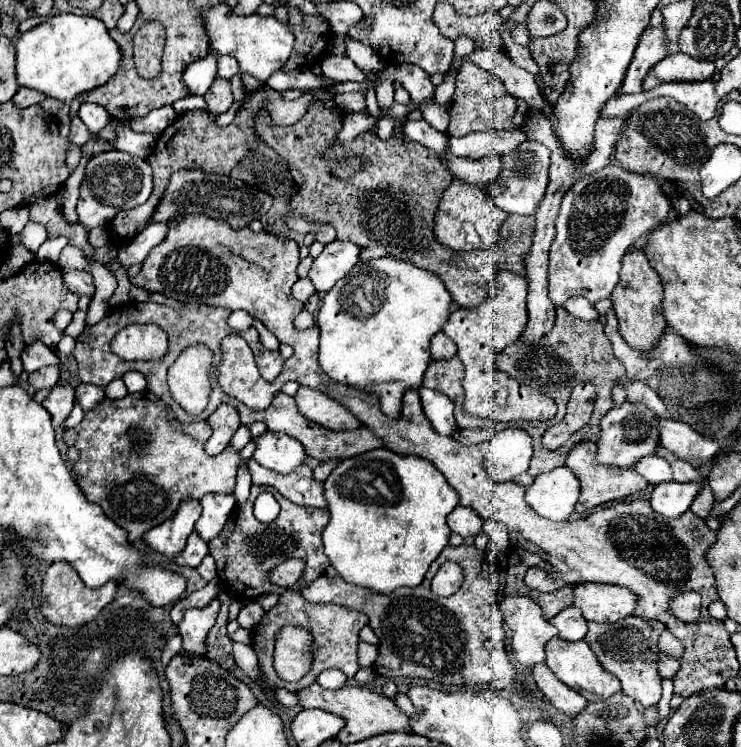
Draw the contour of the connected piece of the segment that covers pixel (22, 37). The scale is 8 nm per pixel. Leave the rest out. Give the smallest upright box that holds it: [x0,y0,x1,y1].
[12,13,120,139]

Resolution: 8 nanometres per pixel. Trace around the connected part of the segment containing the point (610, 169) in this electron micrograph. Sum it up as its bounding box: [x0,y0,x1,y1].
[548,163,672,305]

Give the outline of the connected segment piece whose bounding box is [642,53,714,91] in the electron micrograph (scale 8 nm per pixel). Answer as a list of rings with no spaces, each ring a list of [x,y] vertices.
[[[686,53],[666,55],[644,77],[642,89],[650,91],[666,81],[706,81],[714,75],[714,63],[696,61]]]

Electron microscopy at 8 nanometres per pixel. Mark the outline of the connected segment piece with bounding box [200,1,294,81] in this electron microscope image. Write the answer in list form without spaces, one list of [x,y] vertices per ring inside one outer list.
[[[224,1],[200,9],[200,17],[204,23],[206,37],[210,41],[210,49],[218,55],[232,55],[240,65],[240,73],[254,75],[260,81],[266,81],[272,73],[280,71],[290,57],[290,49],[294,45],[294,35],[290,29],[276,21],[276,17],[260,17],[258,13],[252,15],[236,15]]]

